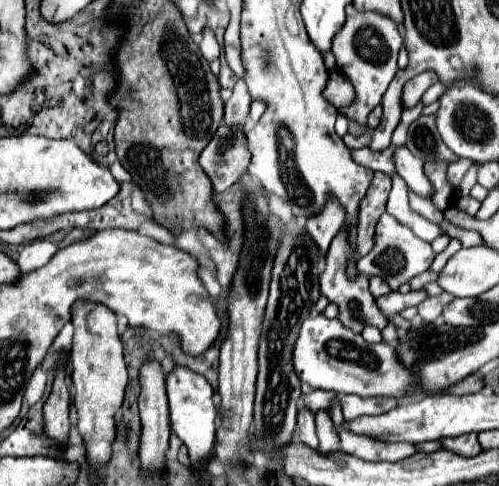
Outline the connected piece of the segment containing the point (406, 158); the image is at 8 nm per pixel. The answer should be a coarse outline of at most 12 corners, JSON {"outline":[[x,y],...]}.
{"outline":[[406,147],[394,151],[394,167],[408,189],[430,197],[422,159]]}

